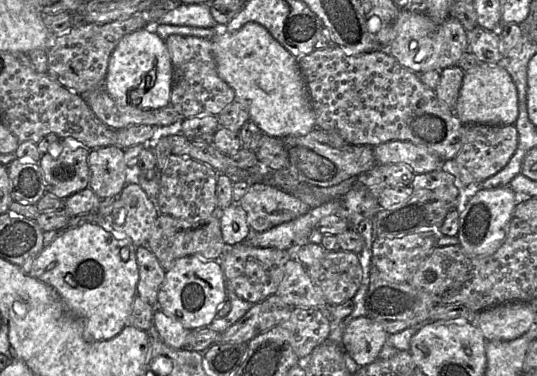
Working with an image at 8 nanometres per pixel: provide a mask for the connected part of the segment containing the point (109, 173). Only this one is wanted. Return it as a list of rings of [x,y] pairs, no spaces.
[[[118,146],[90,150],[88,187],[102,200],[118,196],[131,179],[131,172],[124,161],[124,151]]]

